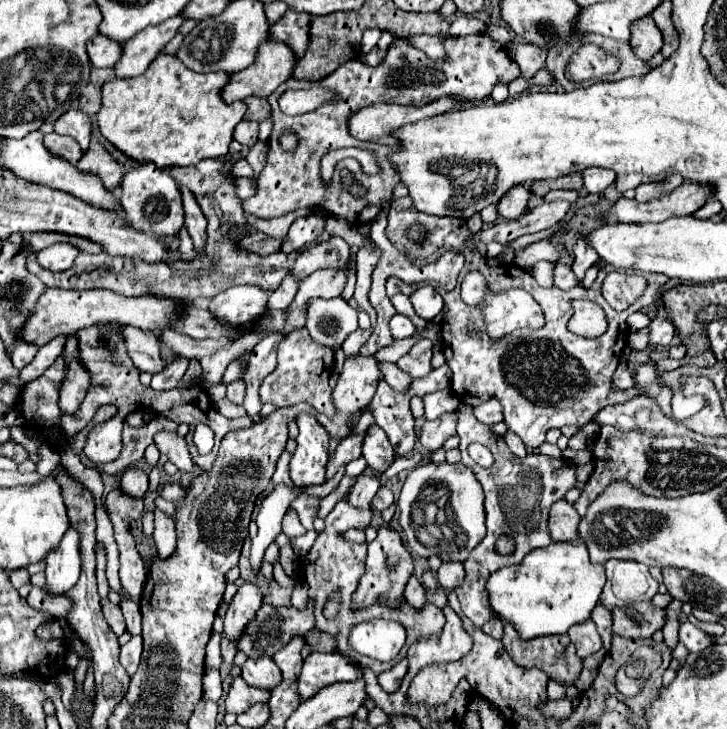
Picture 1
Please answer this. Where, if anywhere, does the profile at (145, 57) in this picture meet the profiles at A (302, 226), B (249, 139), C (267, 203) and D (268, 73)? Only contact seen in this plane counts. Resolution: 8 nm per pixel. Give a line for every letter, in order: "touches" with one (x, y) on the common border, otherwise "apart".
A: apart
B: apart
C: apart
D: apart

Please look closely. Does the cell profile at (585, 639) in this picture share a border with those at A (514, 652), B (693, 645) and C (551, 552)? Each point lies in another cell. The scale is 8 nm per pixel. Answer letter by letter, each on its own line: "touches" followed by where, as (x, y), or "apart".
A: touches (574, 647)
B: apart
C: touches (577, 623)

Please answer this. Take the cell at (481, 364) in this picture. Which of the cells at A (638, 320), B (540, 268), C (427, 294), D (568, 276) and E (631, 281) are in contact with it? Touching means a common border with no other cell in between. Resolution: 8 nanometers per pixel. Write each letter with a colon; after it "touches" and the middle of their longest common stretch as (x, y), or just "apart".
A: touches (628, 316)
B: touches (537, 282)
C: touches (439, 294)
D: touches (564, 289)
E: touches (629, 305)

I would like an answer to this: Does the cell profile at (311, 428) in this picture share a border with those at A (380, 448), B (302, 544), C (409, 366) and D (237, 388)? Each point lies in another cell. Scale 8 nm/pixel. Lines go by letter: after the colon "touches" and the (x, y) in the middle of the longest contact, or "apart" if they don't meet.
A: apart
B: apart
C: apart
D: apart

